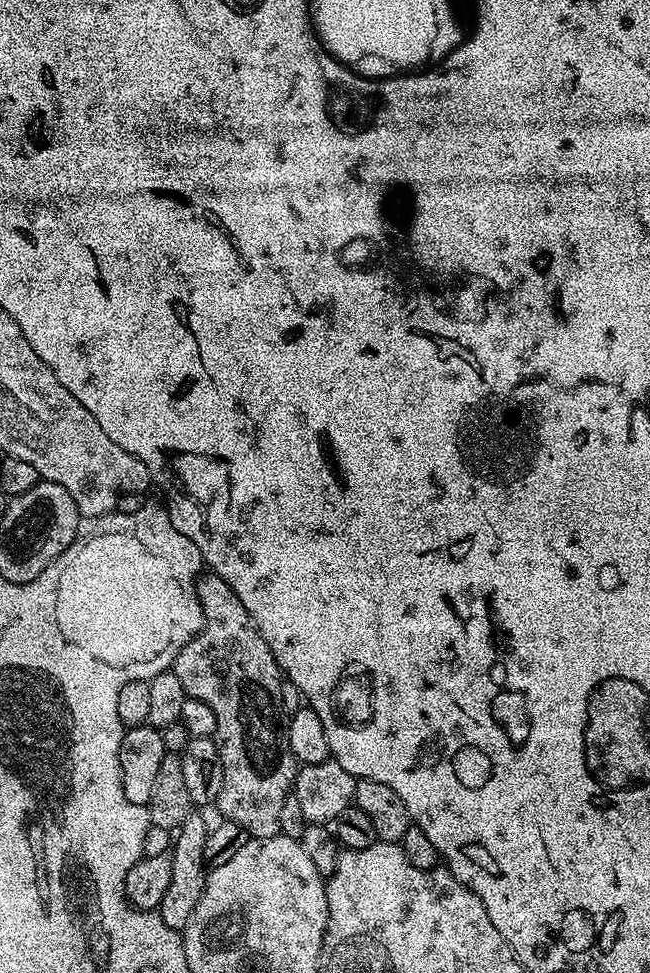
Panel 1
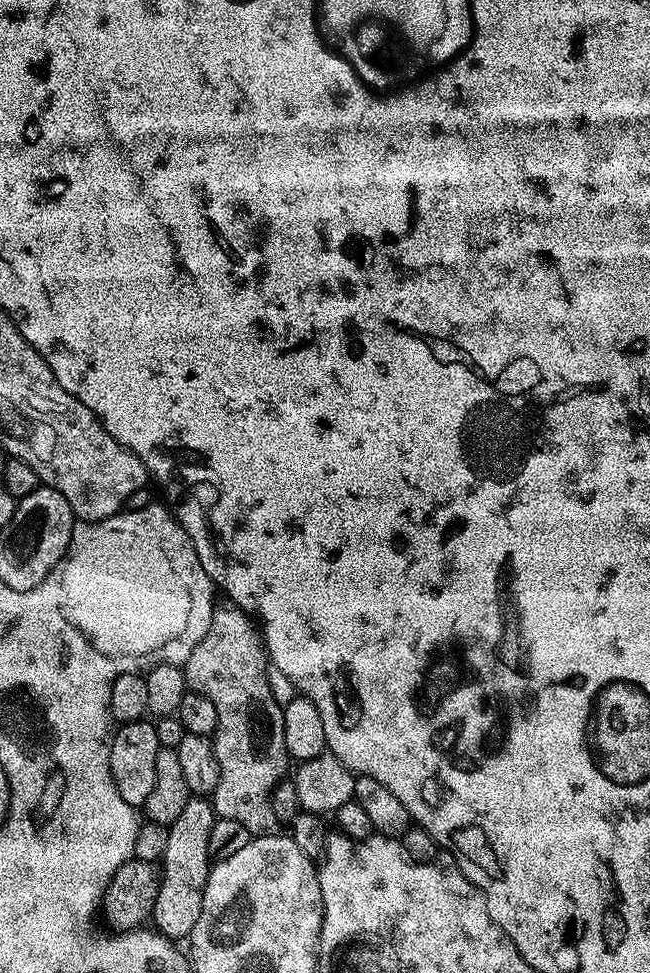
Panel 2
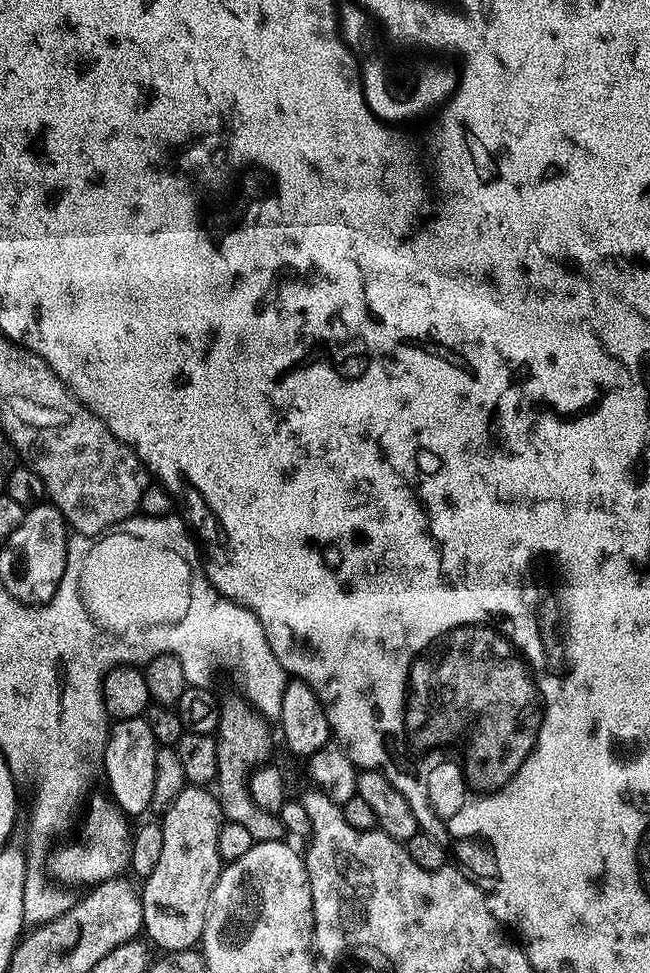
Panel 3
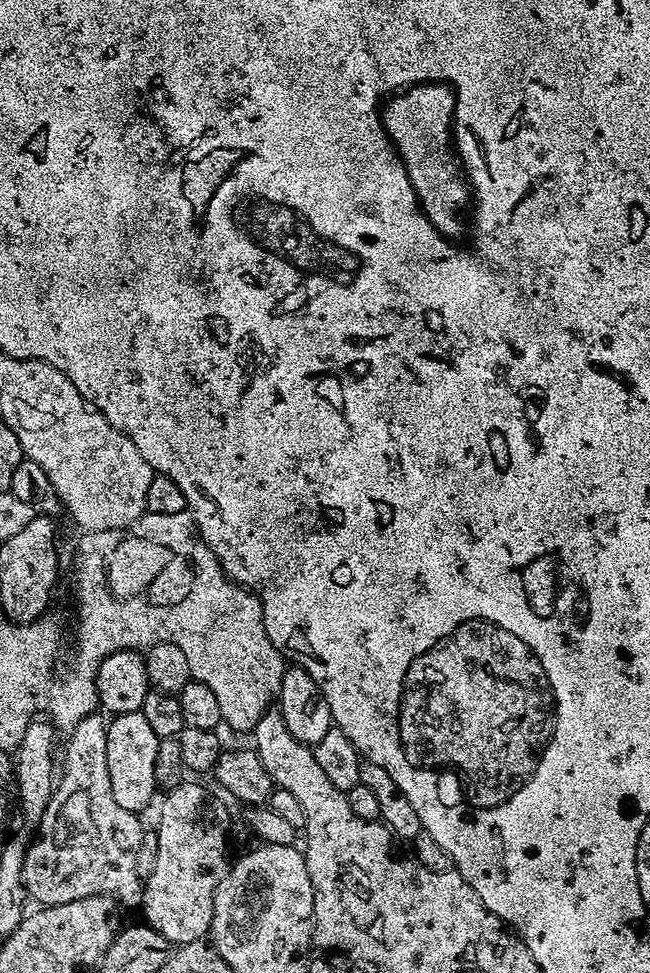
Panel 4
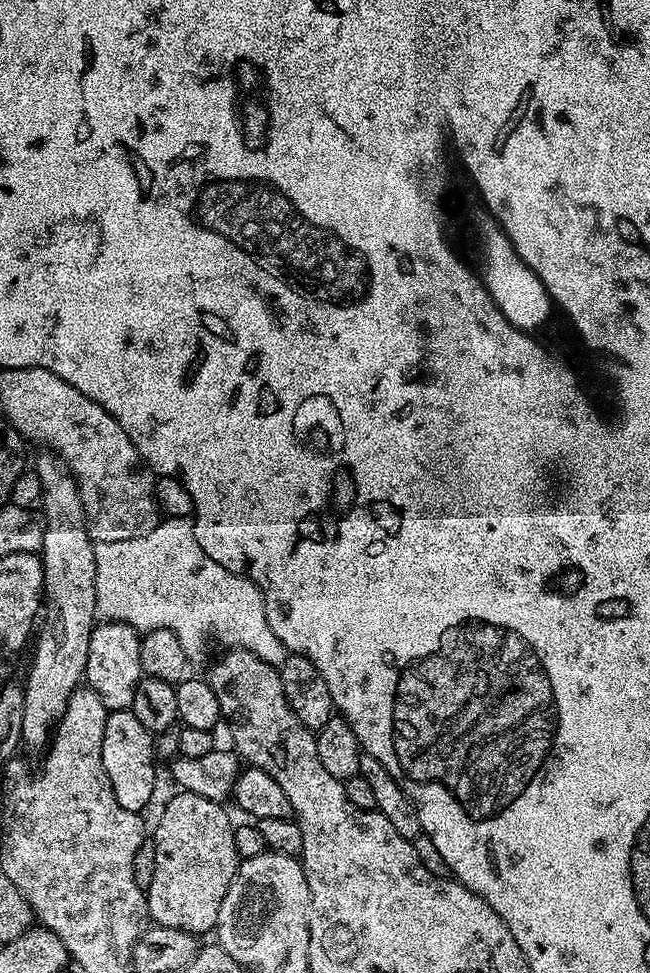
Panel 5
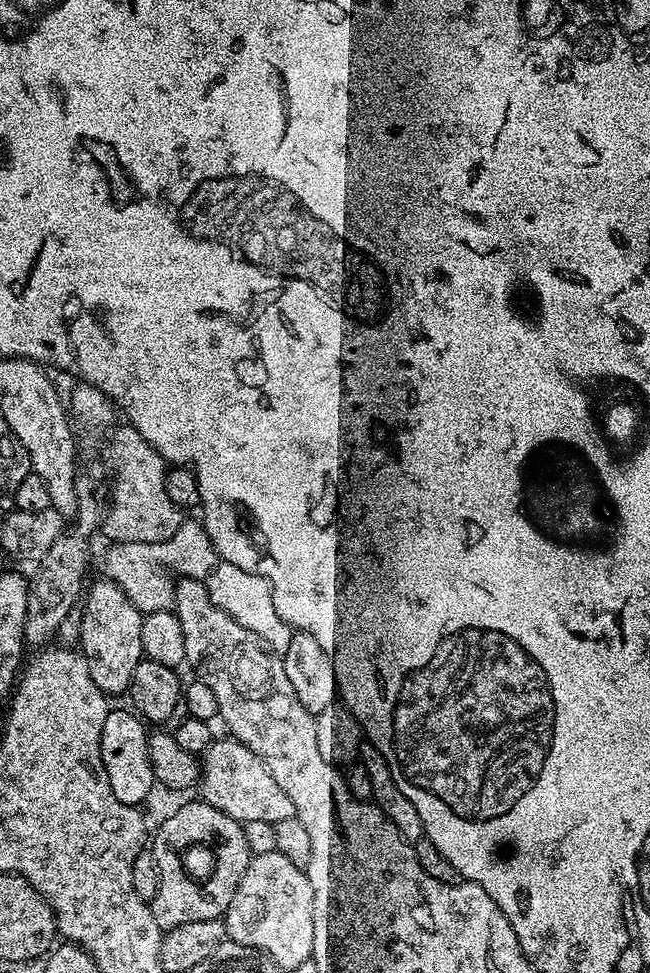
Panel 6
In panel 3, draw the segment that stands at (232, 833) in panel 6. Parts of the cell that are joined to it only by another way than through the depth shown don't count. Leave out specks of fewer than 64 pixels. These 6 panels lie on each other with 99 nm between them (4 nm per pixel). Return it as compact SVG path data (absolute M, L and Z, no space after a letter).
M187 786L178 794L178 798L175 798L172 805L162 812L162 823L160 829L162 830L162 854L158 858L158 863L154 865L154 874L150 874L142 884L142 906L144 907L144 926L142 929L143 935L153 945L157 944L161 949L161 953L167 954L170 952L186 952L195 949L197 945L204 939L204 927L206 926L206 914L208 913L208 907L210 906L210 894L214 890L214 886L218 882L220 877L220 869L222 867L222 861L218 854L218 830L222 823L222 813L220 811L220 802L216 799L215 791L209 790L204 786Z

